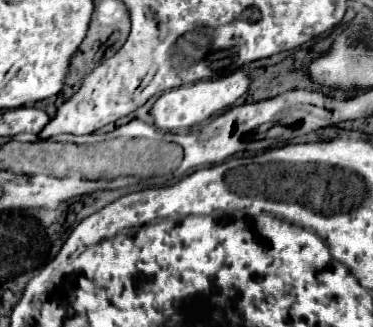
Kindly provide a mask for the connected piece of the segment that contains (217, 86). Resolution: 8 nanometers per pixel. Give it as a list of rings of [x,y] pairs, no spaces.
[[[237,70],[219,80],[203,80],[197,84],[169,90],[169,92],[161,94],[151,108],[155,126],[163,132],[189,132],[193,126],[209,120],[211,116],[219,114],[221,110],[231,108],[249,90],[249,84],[251,84],[251,76],[243,70]]]

